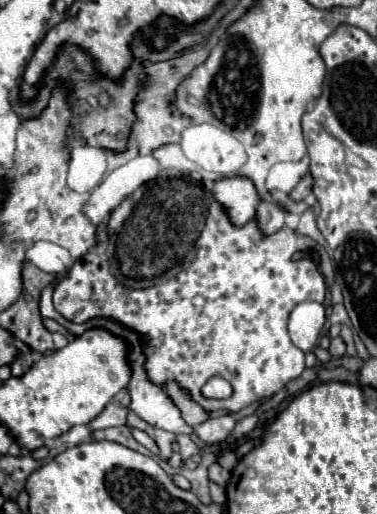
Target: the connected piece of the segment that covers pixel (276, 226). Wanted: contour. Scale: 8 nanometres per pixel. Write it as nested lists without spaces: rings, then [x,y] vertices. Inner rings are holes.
[[[261,201],[257,207],[257,219],[259,219],[259,225],[265,233],[275,233],[283,227],[285,211],[275,201]]]

